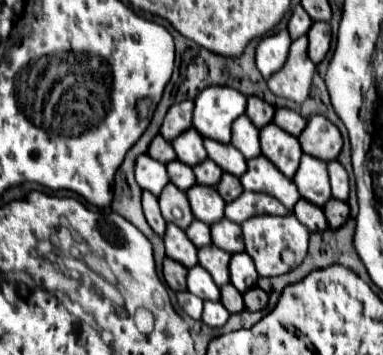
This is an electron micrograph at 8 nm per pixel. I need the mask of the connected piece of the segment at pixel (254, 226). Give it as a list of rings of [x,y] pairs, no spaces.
[[[255,215],[241,223],[243,227],[243,241],[245,253],[253,259],[257,273],[261,277],[277,277],[291,269],[295,269],[307,255],[307,241],[309,231],[303,223],[295,219],[295,215],[287,217],[271,217],[271,215]]]

